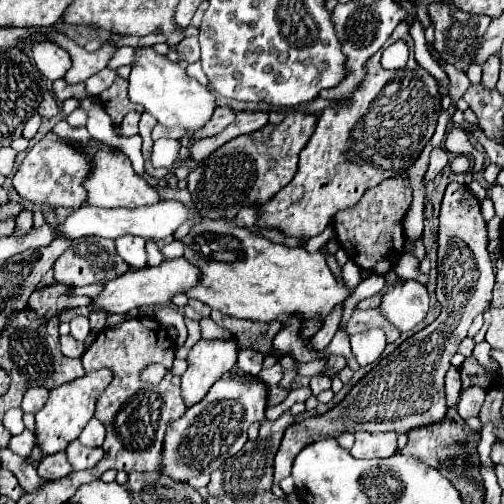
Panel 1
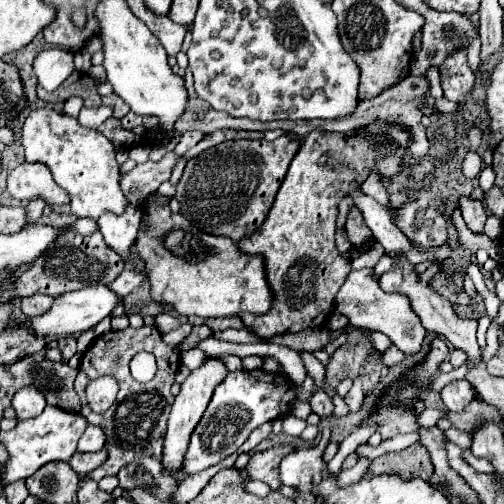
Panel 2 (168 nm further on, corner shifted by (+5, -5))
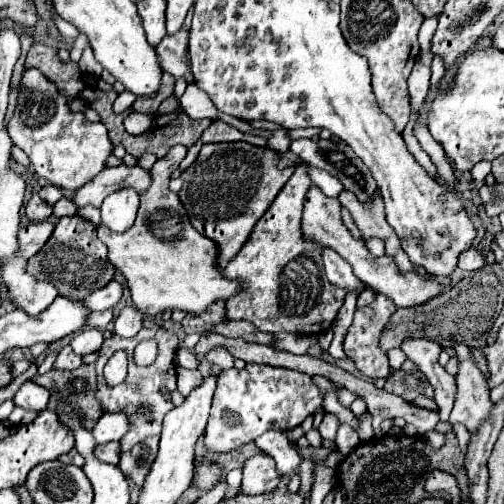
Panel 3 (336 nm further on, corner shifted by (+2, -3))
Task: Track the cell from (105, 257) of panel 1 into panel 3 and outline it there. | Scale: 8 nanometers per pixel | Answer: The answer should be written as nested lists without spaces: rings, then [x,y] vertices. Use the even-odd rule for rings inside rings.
[[[67,216],[57,222],[43,250],[29,258],[27,272],[35,278],[55,282],[59,292],[67,298],[85,298],[91,292],[107,286],[107,282],[111,282],[115,276],[115,268],[107,260],[107,246],[97,238],[97,226],[81,216]]]

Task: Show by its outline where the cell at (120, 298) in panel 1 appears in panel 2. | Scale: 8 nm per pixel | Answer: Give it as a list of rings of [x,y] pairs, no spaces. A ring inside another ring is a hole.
[[[92,284],[88,288],[82,288],[76,292],[66,292],[66,294],[58,296],[46,314],[30,318],[28,324],[40,336],[68,336],[74,332],[86,332],[86,330],[96,328],[104,318],[112,316],[112,310],[122,302],[124,302],[124,298],[116,296],[108,286]]]

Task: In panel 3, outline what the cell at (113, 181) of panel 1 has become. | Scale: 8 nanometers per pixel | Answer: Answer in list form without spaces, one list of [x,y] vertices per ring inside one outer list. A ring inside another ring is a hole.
[[[25,68],[21,74],[17,104],[7,130],[13,144],[29,156],[37,176],[63,188],[65,192],[79,190],[95,174],[99,174],[105,168],[105,158],[113,150],[107,128],[101,122],[87,122],[79,112],[71,112],[67,96],[59,94],[55,84],[37,68]]]

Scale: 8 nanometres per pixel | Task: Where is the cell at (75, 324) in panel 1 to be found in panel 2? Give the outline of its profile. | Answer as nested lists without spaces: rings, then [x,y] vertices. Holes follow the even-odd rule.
[[[74,336],[58,338],[58,348],[60,348],[62,356],[64,356],[64,362],[68,362],[76,354],[76,338]]]

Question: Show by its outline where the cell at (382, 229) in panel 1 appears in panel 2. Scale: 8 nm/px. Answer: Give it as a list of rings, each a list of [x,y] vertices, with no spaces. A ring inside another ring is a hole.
[[[354,206],[350,210],[350,216],[348,216],[348,222],[346,222],[346,234],[348,234],[348,240],[354,248],[364,248],[368,244],[372,244],[372,230],[366,226],[364,222],[364,216],[362,212]]]

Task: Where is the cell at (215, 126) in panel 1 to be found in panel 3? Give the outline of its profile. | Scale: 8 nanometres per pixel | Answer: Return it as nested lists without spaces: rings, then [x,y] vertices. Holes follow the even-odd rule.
[[[175,146],[165,158],[153,164],[149,170],[151,186],[141,194],[141,206],[131,230],[115,234],[103,224],[97,228],[99,238],[109,248],[109,262],[125,278],[133,304],[147,316],[167,308],[201,314],[217,298],[227,300],[241,290],[239,282],[223,278],[221,270],[215,266],[215,242],[201,236],[191,226],[179,196],[169,190],[169,178],[179,168],[185,154],[185,146]]]

